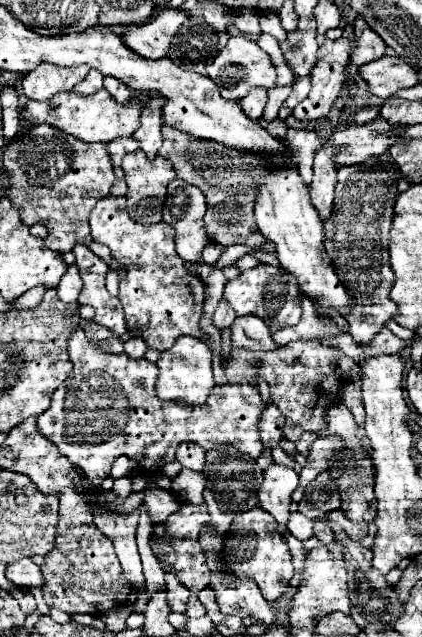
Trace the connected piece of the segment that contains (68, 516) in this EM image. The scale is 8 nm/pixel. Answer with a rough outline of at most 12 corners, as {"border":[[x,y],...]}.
{"border":[[75,487],[45,555],[45,603],[65,613],[123,605],[112,541]]}

